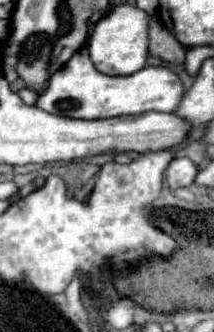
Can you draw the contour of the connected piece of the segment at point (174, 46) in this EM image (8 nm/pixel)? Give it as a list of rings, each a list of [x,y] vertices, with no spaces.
[[[151,16],[151,20],[149,20],[149,54],[163,62],[169,62],[171,66],[185,64],[183,46],[157,20],[157,16]]]

